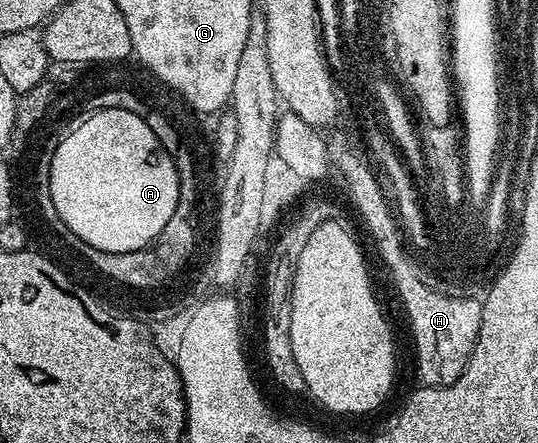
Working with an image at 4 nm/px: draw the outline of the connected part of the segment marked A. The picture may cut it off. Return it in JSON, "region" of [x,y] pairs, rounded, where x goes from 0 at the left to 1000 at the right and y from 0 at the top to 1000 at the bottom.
{"region":[[[247,246],[177,248],[115,314],[95,366],[97,458],[113,497],[171,560],[201,571],[243,571],[281,553],[325,476],[322,402],[331,395],[318,341],[305,336],[270,264]]]}

